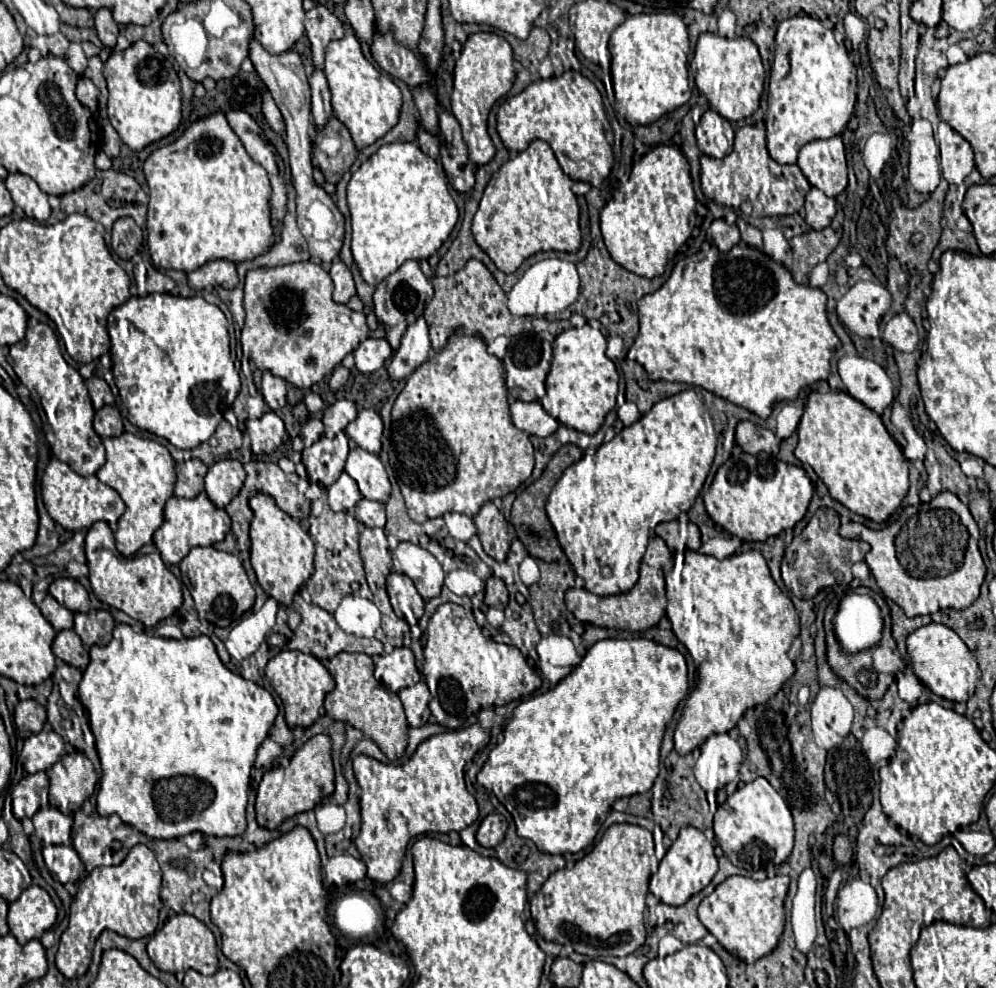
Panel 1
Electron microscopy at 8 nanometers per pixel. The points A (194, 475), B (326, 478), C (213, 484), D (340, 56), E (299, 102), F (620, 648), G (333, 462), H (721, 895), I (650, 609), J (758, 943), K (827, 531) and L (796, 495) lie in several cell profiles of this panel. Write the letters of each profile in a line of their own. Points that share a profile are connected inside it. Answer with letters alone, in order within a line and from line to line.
A
B G
C
D
E
F
H J
I
K
L

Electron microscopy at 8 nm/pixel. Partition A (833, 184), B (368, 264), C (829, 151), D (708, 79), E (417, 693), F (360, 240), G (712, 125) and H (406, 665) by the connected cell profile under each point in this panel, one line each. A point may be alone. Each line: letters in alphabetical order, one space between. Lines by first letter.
A C
B F
D
E
G
H

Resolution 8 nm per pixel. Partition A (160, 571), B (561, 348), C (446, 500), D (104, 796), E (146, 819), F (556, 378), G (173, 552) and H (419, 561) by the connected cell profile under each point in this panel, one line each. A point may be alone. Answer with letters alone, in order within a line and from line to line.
A
B F
C
D E
G
H

